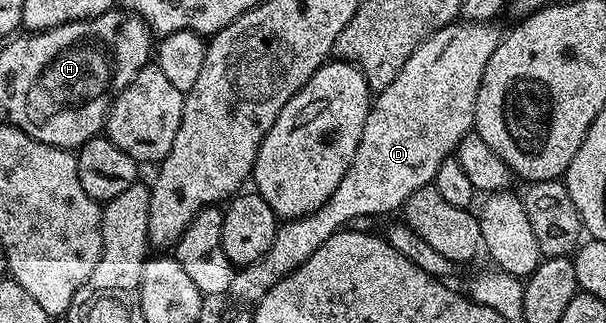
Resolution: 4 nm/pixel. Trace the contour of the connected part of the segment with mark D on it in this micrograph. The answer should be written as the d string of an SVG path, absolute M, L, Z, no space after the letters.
M459 19L441 27L421 42L417 51L413 51L413 55L405 59L405 67L401 67L397 79L393 79L389 87L378 90L377 96L372 100L361 143L357 143L357 155L353 155L353 163L349 163L349 171L345 171L345 179L341 179L337 191L333 191L326 203L317 207L317 211L313 211L308 217L284 220L276 228L269 251L265 251L261 259L236 268L233 279L229 279L226 291L228 298L239 301L235 303L243 307L259 302L278 281L302 267L309 255L313 255L313 251L317 251L317 247L325 243L325 239L355 223L358 217L379 217L382 213L393 212L394 209L395 212L402 210L417 190L426 189L434 182L437 167L441 167L441 163L445 163L445 159L458 150L466 133L472 132L477 91L485 75L485 63L489 63L501 40L501 32L499 33L497 26L498 24L485 21Z

